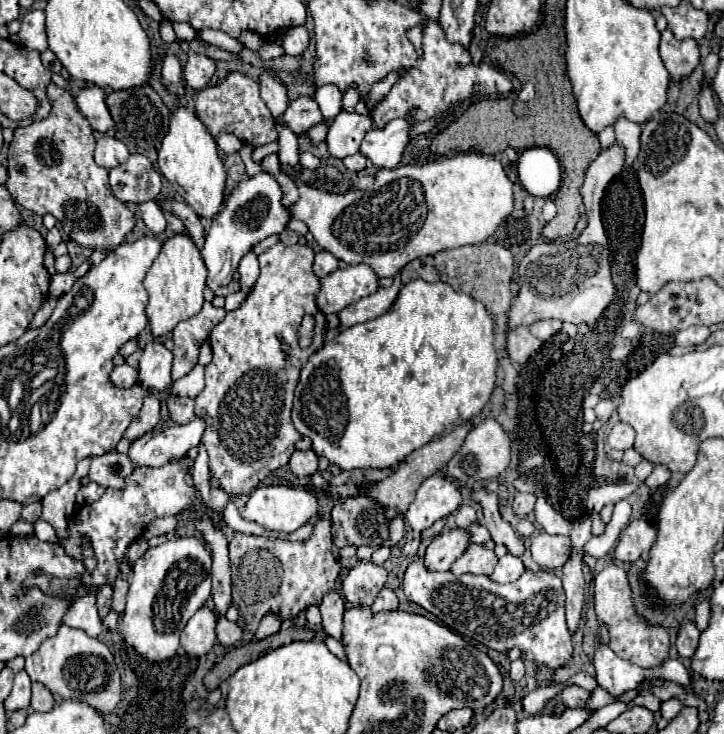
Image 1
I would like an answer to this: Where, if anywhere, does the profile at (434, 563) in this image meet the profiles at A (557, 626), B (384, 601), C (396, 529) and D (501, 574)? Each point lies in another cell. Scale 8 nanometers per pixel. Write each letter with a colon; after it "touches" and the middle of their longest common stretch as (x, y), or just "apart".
A: touches (432, 569)
B: apart
C: apart
D: apart

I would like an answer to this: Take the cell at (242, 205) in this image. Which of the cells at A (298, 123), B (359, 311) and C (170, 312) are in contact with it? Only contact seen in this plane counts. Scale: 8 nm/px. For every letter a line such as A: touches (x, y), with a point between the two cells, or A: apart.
A: apart
B: apart
C: touches (205, 267)

